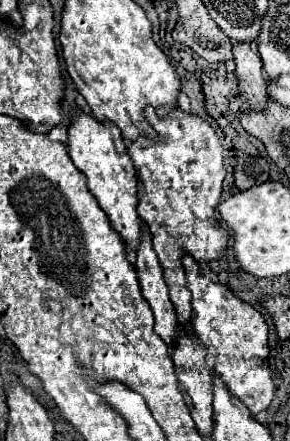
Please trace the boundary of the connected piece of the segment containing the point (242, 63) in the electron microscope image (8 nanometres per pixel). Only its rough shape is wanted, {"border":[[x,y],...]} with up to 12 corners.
{"border":[[233,43],[239,93],[251,109],[265,109],[269,95],[257,45]]}

